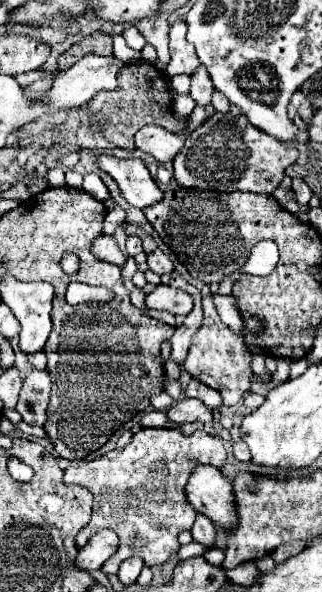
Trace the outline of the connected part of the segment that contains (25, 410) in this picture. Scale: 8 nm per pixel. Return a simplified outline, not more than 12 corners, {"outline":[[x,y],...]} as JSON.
{"outline":[[36,368],[22,380],[16,410],[44,426],[52,382]]}

